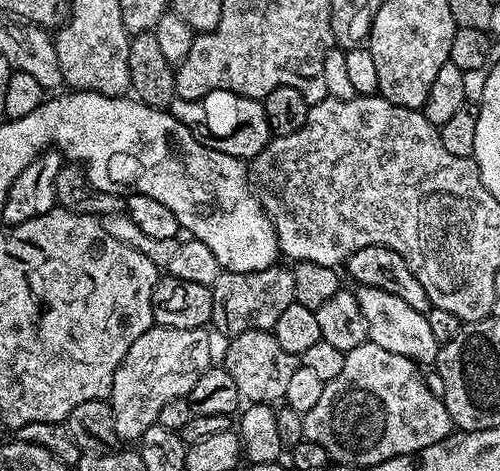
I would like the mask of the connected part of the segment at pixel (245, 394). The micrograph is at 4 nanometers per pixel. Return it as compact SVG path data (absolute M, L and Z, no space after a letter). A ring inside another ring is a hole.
M251 330L241 334L233 334L227 339L228 347L224 350L222 365L230 372L234 384L238 384L238 392L245 403L267 402L279 403L286 396L286 388L298 367L297 355L286 352L278 345L278 340L266 330Z

